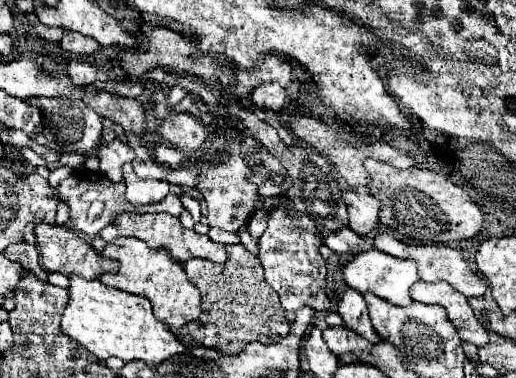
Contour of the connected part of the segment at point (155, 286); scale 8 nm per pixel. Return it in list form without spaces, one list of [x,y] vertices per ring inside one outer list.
[[[123,237],[123,239],[115,239],[111,243],[105,245],[105,249],[101,251],[103,257],[107,259],[119,259],[119,271],[115,275],[105,273],[101,275],[101,283],[107,287],[115,287],[127,293],[135,293],[135,295],[143,295],[153,303],[155,309],[155,317],[159,317],[159,321],[167,323],[169,327],[183,327],[189,321],[195,321],[201,313],[201,299],[199,299],[199,291],[189,283],[187,275],[183,273],[183,267],[171,259],[171,255],[163,249],[149,249],[147,243],[131,237]]]

